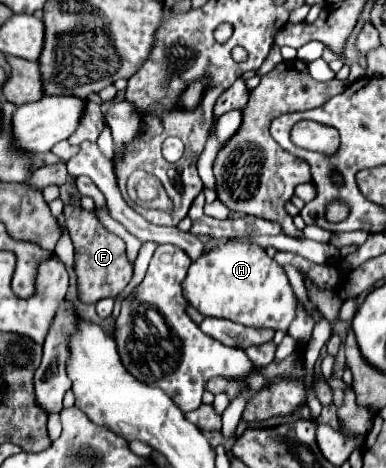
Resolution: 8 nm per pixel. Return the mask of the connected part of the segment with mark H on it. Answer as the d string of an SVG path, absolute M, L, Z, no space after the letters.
M219 243L209 253L191 263L183 281L187 301L207 317L225 317L249 327L273 327L287 331L297 315L297 297L281 265L267 253L259 253L259 245Z

